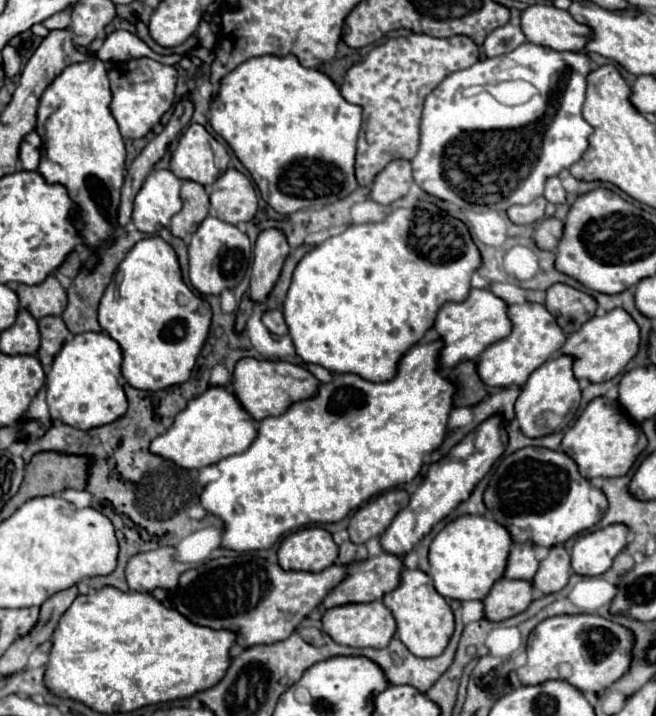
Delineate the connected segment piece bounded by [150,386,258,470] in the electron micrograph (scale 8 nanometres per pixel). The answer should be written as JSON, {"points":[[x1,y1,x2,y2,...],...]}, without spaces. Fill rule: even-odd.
{"points":[[212,386,202,396,188,402,186,410,182,410,172,428,152,440,150,452,176,462,182,468,204,468,224,460,226,456,244,452,250,448,250,440,254,440,254,432,258,432,256,420,242,408,236,394,226,390,224,386]]}

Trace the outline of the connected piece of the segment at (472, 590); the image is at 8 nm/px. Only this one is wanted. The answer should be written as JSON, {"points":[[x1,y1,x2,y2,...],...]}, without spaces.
{"points":[[460,516,452,520,430,544,430,576,438,594,454,600,484,600,490,588,506,572,506,560,512,548,512,536,502,524,486,516]]}

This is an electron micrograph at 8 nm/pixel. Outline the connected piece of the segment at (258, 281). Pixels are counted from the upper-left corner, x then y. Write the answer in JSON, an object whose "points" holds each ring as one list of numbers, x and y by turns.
{"points":[[264,230,254,248,254,268,250,278,250,290,248,296,256,304,264,304,266,296,270,294,270,288,274,288,282,264,288,256,290,248,280,230]]}

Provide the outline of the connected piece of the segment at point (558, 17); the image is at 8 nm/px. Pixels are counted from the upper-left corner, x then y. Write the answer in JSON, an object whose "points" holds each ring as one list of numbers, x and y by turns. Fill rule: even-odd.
{"points":[[534,4,522,12,522,32,526,38,534,44,554,48,558,52,568,50,568,52,580,52,584,46,594,38,594,30,586,24,578,24,568,10,558,10,550,4]]}

